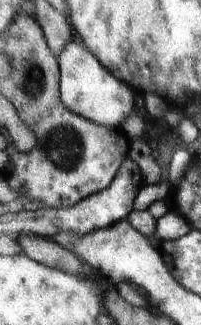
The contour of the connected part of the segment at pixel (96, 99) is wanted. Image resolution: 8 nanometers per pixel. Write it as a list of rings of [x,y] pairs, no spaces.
[[[77,38],[70,40],[57,56],[59,66],[59,89],[62,104],[74,114],[91,120],[100,126],[114,128],[134,112],[134,92],[129,84],[118,80]]]

